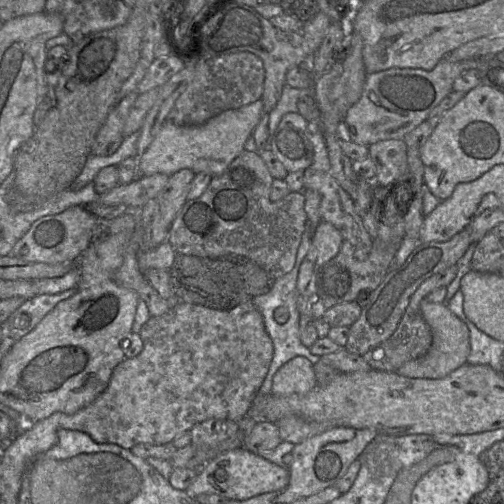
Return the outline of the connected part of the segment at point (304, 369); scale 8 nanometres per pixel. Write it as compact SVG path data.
M297 356L285 363L273 376L272 394L289 396L305 394L317 384L314 364L303 356Z

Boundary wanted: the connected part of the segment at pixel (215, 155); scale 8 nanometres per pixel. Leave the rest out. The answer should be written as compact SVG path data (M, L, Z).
M262 98L236 110L227 111L202 125L184 126L172 125L165 133L163 139L154 149L146 149L140 155L140 173L143 175L167 174L175 175L192 170L196 173L212 173L220 175L228 165L245 150L245 143L259 124L264 113Z

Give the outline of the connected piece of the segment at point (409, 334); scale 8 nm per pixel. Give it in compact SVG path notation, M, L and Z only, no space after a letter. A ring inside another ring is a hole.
M455 264L445 271L431 276L419 286L413 294L395 332L387 340L362 355L372 369L397 371L407 362L419 358L429 352L433 344L433 332L430 324L423 316L421 302L424 299L427 299L428 295L435 289L442 286L447 287L454 280L456 274L457 267Z

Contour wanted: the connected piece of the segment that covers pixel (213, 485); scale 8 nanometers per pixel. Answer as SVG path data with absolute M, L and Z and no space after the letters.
M245 446L225 451L206 463L186 490L192 497L206 492L229 493L237 498L250 498L268 492L281 492L289 484L290 472L277 462Z

